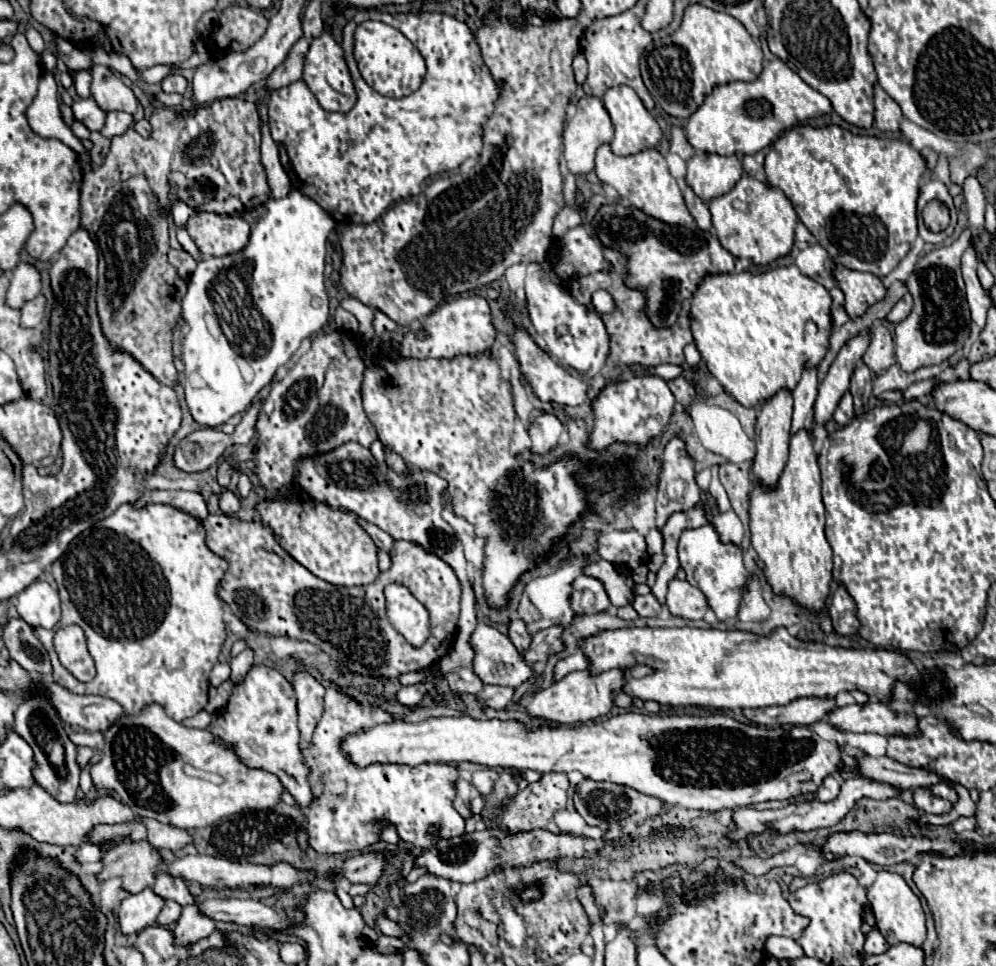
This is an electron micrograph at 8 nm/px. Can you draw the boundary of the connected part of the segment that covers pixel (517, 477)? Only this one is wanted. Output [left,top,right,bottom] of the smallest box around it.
[362,356,586,606]

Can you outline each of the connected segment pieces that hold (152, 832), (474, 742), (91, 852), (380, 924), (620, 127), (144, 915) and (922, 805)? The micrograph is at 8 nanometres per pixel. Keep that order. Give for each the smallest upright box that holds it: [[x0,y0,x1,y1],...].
[[142,818,192,852],[340,714,844,812],[74,844,104,864],[376,916,402,936],[604,86,662,156],[118,888,164,934],[914,788,952,814]]

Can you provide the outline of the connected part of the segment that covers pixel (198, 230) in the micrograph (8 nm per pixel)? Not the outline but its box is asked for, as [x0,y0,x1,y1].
[186,210,250,256]

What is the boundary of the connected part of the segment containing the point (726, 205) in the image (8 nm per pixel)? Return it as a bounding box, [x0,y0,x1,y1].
[710,176,798,264]

